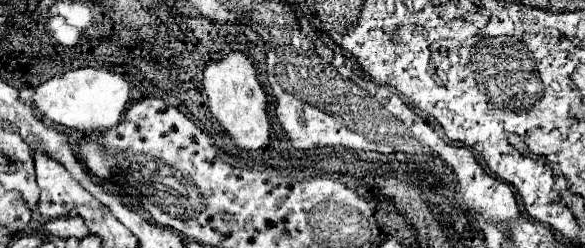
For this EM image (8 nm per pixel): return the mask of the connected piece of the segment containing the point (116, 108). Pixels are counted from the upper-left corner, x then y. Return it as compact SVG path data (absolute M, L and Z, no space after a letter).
M78 68L40 84L34 90L32 106L42 118L54 124L90 134L116 126L120 122L122 110L128 104L128 96L130 86L120 74L108 72L104 68Z

